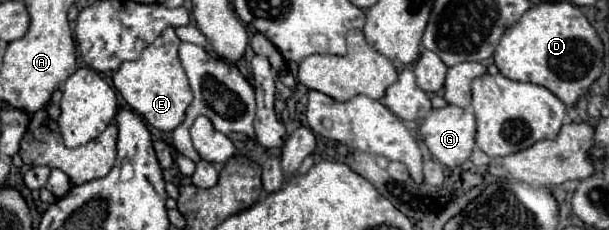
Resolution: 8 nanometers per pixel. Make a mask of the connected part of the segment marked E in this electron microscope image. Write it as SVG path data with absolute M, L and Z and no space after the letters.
M167 27L143 53L137 61L125 61L113 75L113 85L127 101L127 105L139 113L149 125L159 131L173 131L185 119L185 111L193 101L189 81L185 77L183 65L177 57L181 39L175 29Z

